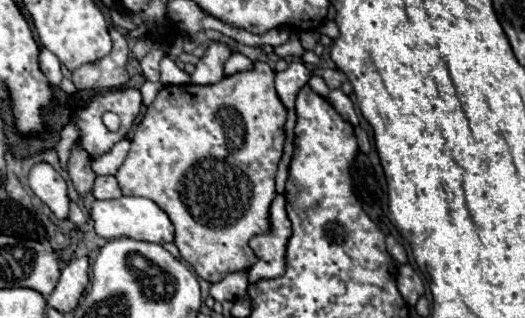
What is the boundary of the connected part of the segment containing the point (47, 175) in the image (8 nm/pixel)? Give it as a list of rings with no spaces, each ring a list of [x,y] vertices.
[[[48,163],[34,165],[30,171],[30,187],[36,193],[36,197],[50,207],[56,219],[60,221],[68,219],[70,211],[68,185],[54,167],[50,167]]]

